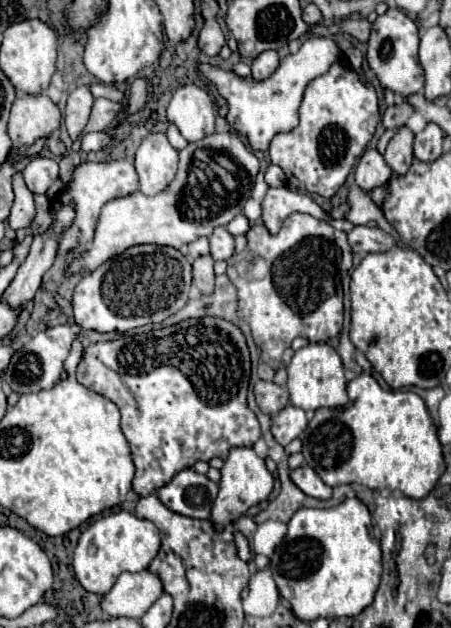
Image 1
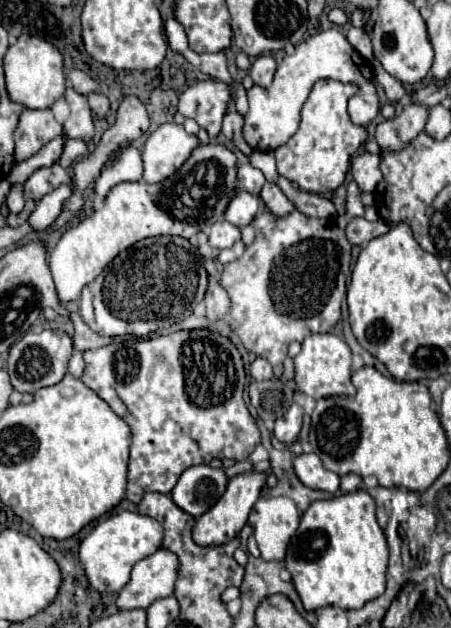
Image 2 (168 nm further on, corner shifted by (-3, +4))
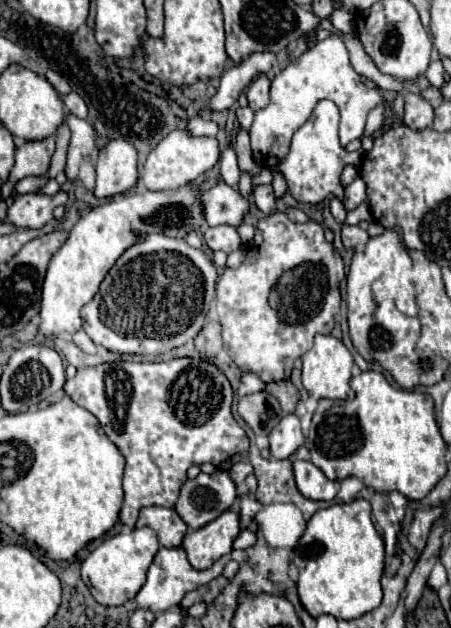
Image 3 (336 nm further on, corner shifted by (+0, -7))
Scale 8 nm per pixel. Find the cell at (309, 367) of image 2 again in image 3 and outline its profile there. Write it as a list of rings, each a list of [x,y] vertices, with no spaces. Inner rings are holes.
[[[318,334],[314,338],[314,346],[302,356],[302,384],[314,396],[320,398],[332,398],[332,400],[352,400],[354,392],[350,388],[350,372],[354,366],[354,358],[350,350],[344,346],[342,340],[330,336],[330,334]]]

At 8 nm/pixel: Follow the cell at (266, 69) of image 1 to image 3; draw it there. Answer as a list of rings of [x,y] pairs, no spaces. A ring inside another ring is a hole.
[[[262,74],[258,76],[250,86],[248,86],[248,106],[252,112],[262,110],[268,104],[268,90],[270,90],[270,80]]]

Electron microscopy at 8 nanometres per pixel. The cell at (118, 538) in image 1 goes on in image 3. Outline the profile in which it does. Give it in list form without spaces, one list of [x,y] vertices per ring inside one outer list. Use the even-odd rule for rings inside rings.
[[[134,528],[128,534],[116,534],[104,540],[90,556],[82,562],[82,576],[90,586],[92,596],[106,606],[122,606],[132,600],[146,582],[148,566],[152,564],[160,544],[152,528]]]

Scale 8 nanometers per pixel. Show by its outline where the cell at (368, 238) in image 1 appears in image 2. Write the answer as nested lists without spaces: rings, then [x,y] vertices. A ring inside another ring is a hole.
[[[355,217],[347,225],[347,239],[351,245],[365,245],[375,237],[381,237],[389,231],[389,225],[385,221],[375,221],[369,223],[363,217]]]

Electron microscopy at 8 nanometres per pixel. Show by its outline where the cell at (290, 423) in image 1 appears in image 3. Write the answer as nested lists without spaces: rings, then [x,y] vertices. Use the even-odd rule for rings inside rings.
[[[286,414],[280,424],[270,432],[270,454],[278,460],[288,458],[304,444],[304,434],[300,428],[300,418],[296,414]]]

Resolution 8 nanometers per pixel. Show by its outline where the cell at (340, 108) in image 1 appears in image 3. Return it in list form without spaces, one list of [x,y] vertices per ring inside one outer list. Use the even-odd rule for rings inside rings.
[[[322,100],[314,108],[310,120],[294,134],[290,152],[288,156],[280,162],[278,170],[284,174],[288,182],[288,192],[298,200],[298,202],[308,202],[308,204],[318,204],[326,196],[342,196],[342,184],[340,184],[340,172],[346,164],[360,164],[362,160],[362,150],[356,152],[346,152],[340,142],[338,142],[338,120],[340,112],[334,102]]]

